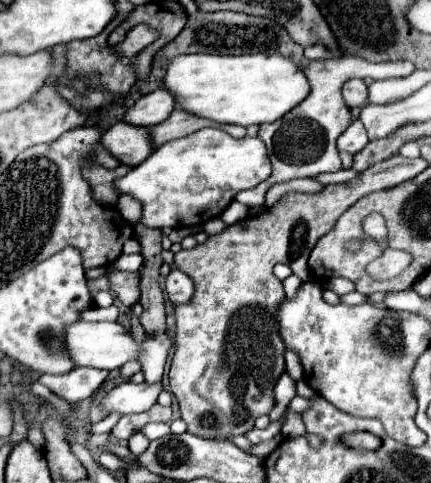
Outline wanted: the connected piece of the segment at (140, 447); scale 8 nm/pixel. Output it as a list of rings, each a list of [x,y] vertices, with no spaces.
[[[136,432],[136,434],[128,440],[128,448],[130,448],[130,452],[132,452],[134,456],[140,456],[140,454],[148,448],[148,444],[150,444],[150,440],[148,440],[146,436],[142,436],[140,432]]]

